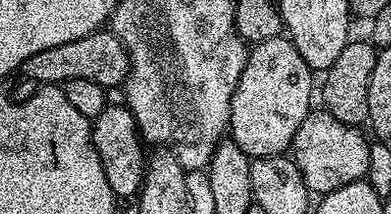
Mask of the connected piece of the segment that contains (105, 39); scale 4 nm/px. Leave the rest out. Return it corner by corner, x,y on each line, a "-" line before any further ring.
100,29
89,33
89,37
77,37
77,41
65,41
65,45
57,45
57,49
41,49
41,53
33,53
29,61
21,68
35,85
62,85
80,79
93,81
104,89
118,88
126,80
131,70
131,61
122,41
110,29

